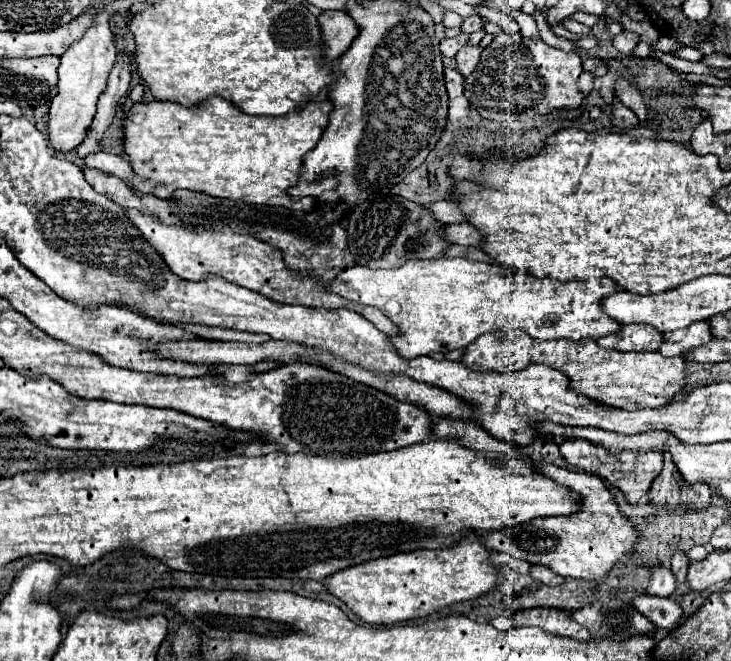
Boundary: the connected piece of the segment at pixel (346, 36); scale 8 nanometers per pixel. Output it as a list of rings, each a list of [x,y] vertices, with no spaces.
[[[324,11],[318,21],[322,33],[326,35],[326,49],[330,51],[330,61],[338,59],[360,33],[356,21],[346,11]]]

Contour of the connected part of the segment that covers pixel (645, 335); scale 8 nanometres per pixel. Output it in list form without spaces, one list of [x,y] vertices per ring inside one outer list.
[[[624,325],[618,335],[608,335],[598,339],[600,347],[618,351],[656,351],[664,343],[664,333],[654,331],[654,327],[634,327]]]

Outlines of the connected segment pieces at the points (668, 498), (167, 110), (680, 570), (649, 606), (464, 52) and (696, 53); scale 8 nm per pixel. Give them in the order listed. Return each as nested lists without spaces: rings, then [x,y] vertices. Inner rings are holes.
[[[666,453],[668,465],[664,465],[662,473],[654,479],[648,499],[658,507],[690,507],[690,509],[704,509],[710,505],[710,487],[706,483],[688,485],[684,477],[678,475],[680,471],[672,465],[672,457]]]
[[[210,97],[202,107],[190,109],[170,101],[136,103],[126,117],[124,151],[136,171],[134,185],[142,193],[167,200],[174,189],[190,189],[310,213],[318,201],[314,197],[292,199],[288,189],[298,185],[302,159],[320,141],[332,109],[334,103],[326,99],[308,103],[294,115],[254,117],[222,97]]]
[[[676,551],[672,555],[672,571],[674,571],[674,575],[676,575],[678,581],[684,581],[686,579],[688,563],[690,563],[690,559],[688,559],[688,555],[684,551]]]
[[[634,595],[632,605],[648,617],[658,629],[674,629],[674,625],[682,617],[682,609],[676,601],[668,597],[652,597],[652,595]]]
[[[464,45],[460,47],[460,51],[456,53],[456,63],[458,63],[458,71],[466,77],[474,71],[478,59],[480,59],[482,47],[480,45]]]
[[[689,46],[678,49],[672,54],[676,57],[684,58],[691,62],[702,62],[705,56],[699,49]]]

